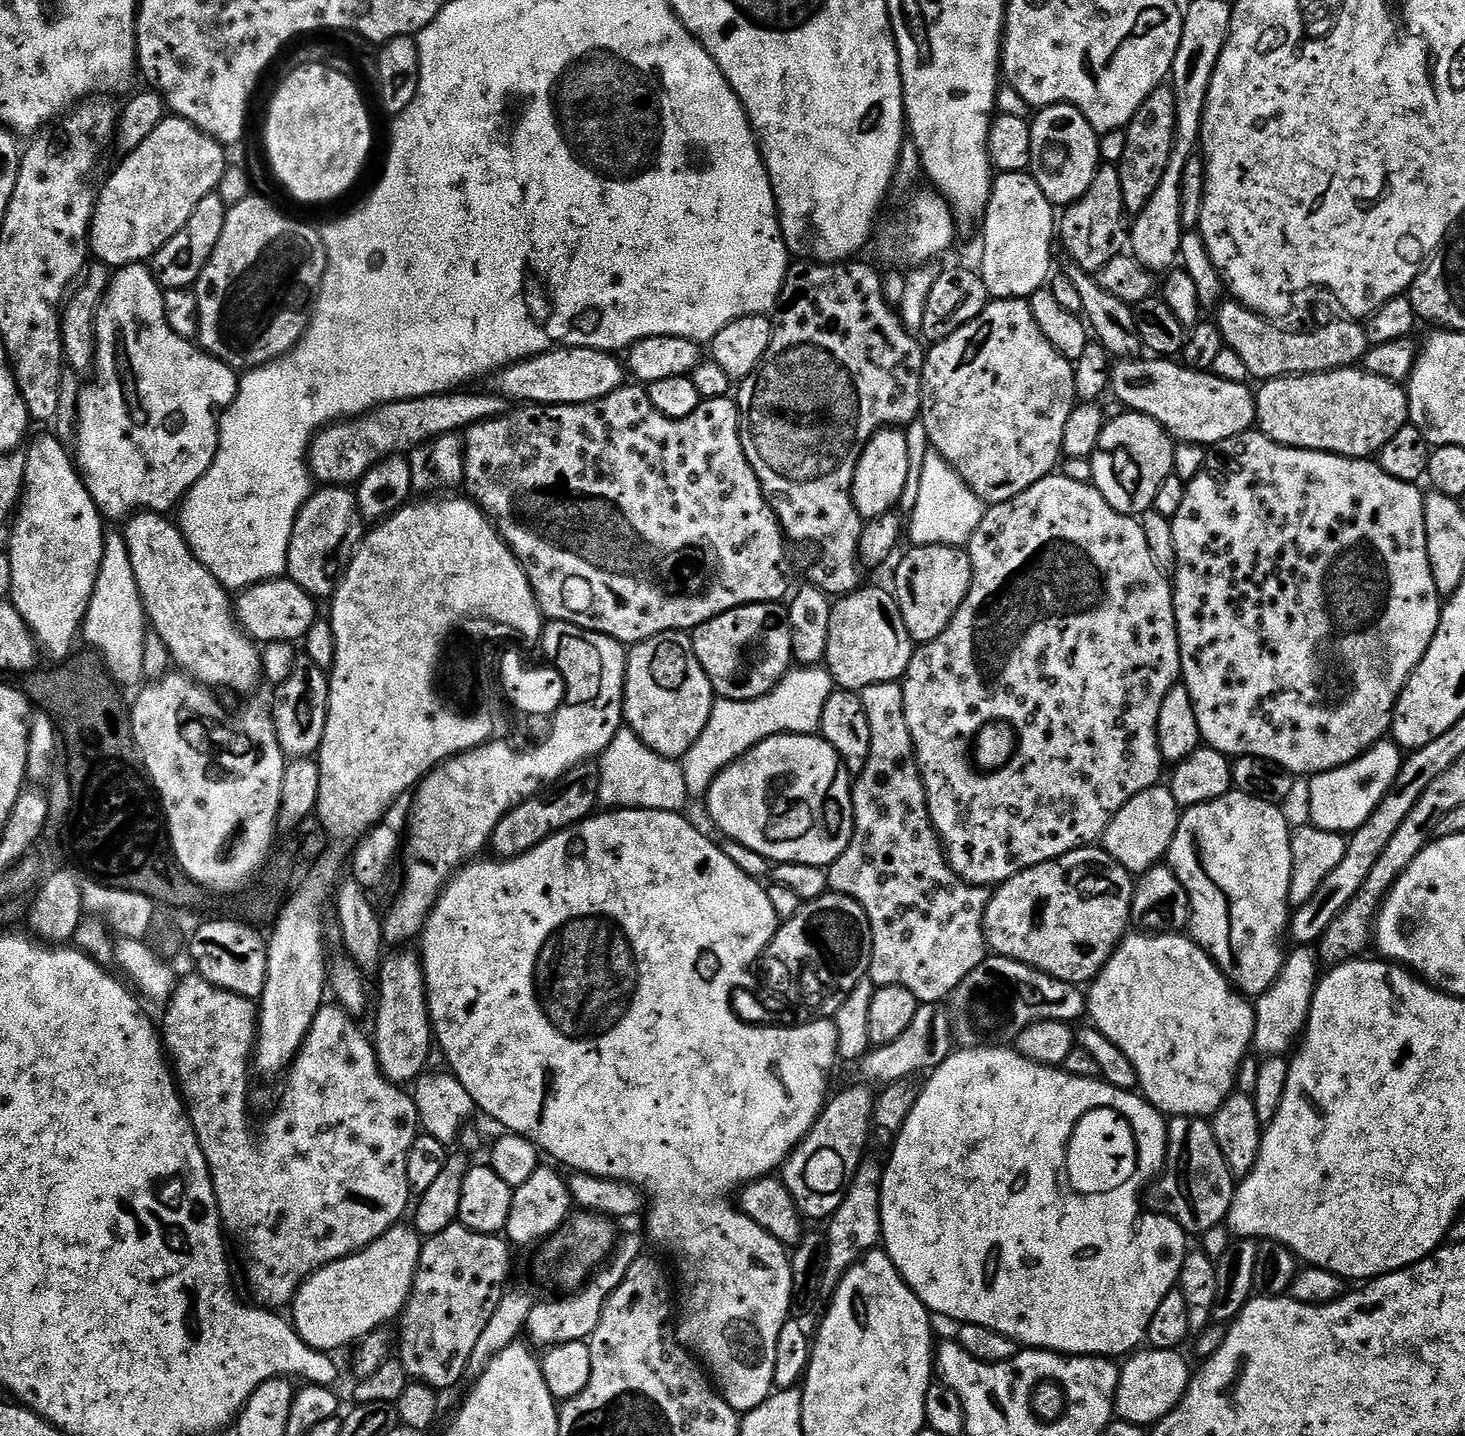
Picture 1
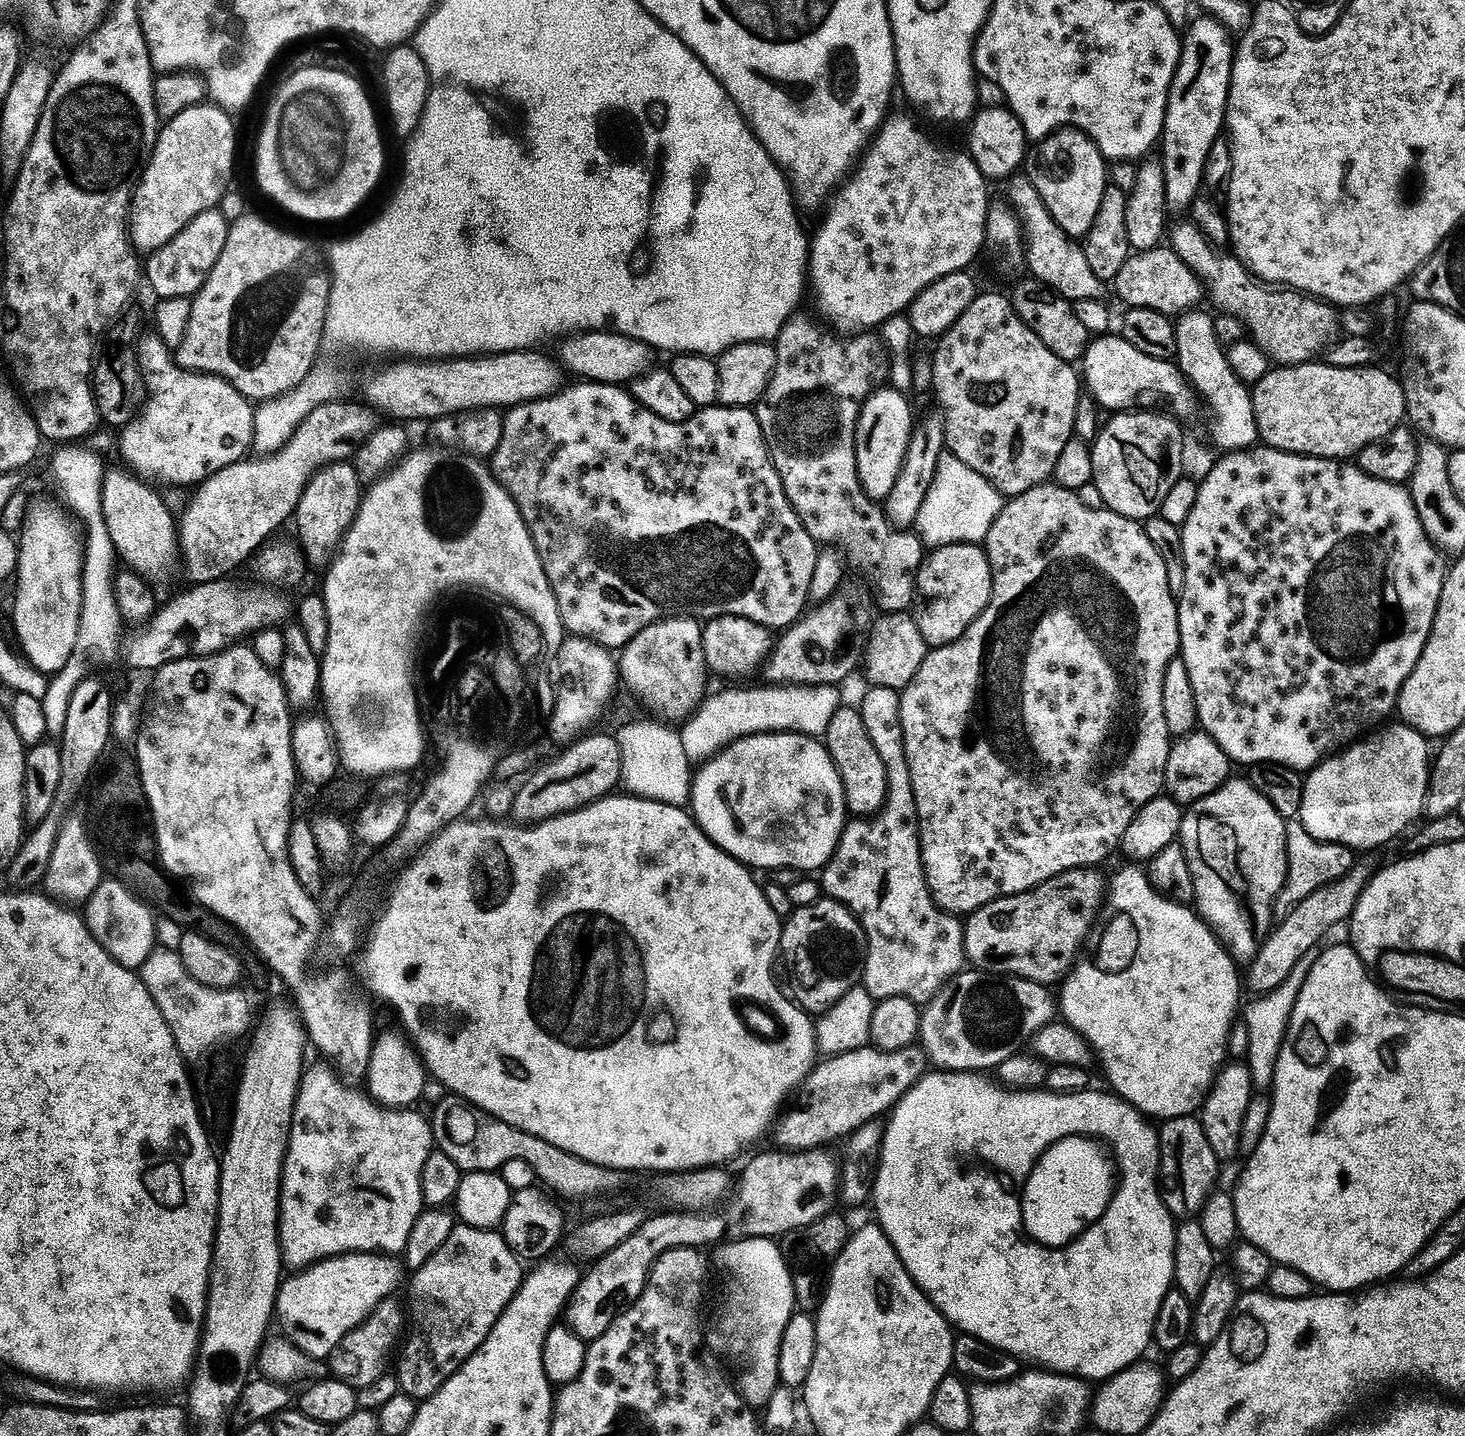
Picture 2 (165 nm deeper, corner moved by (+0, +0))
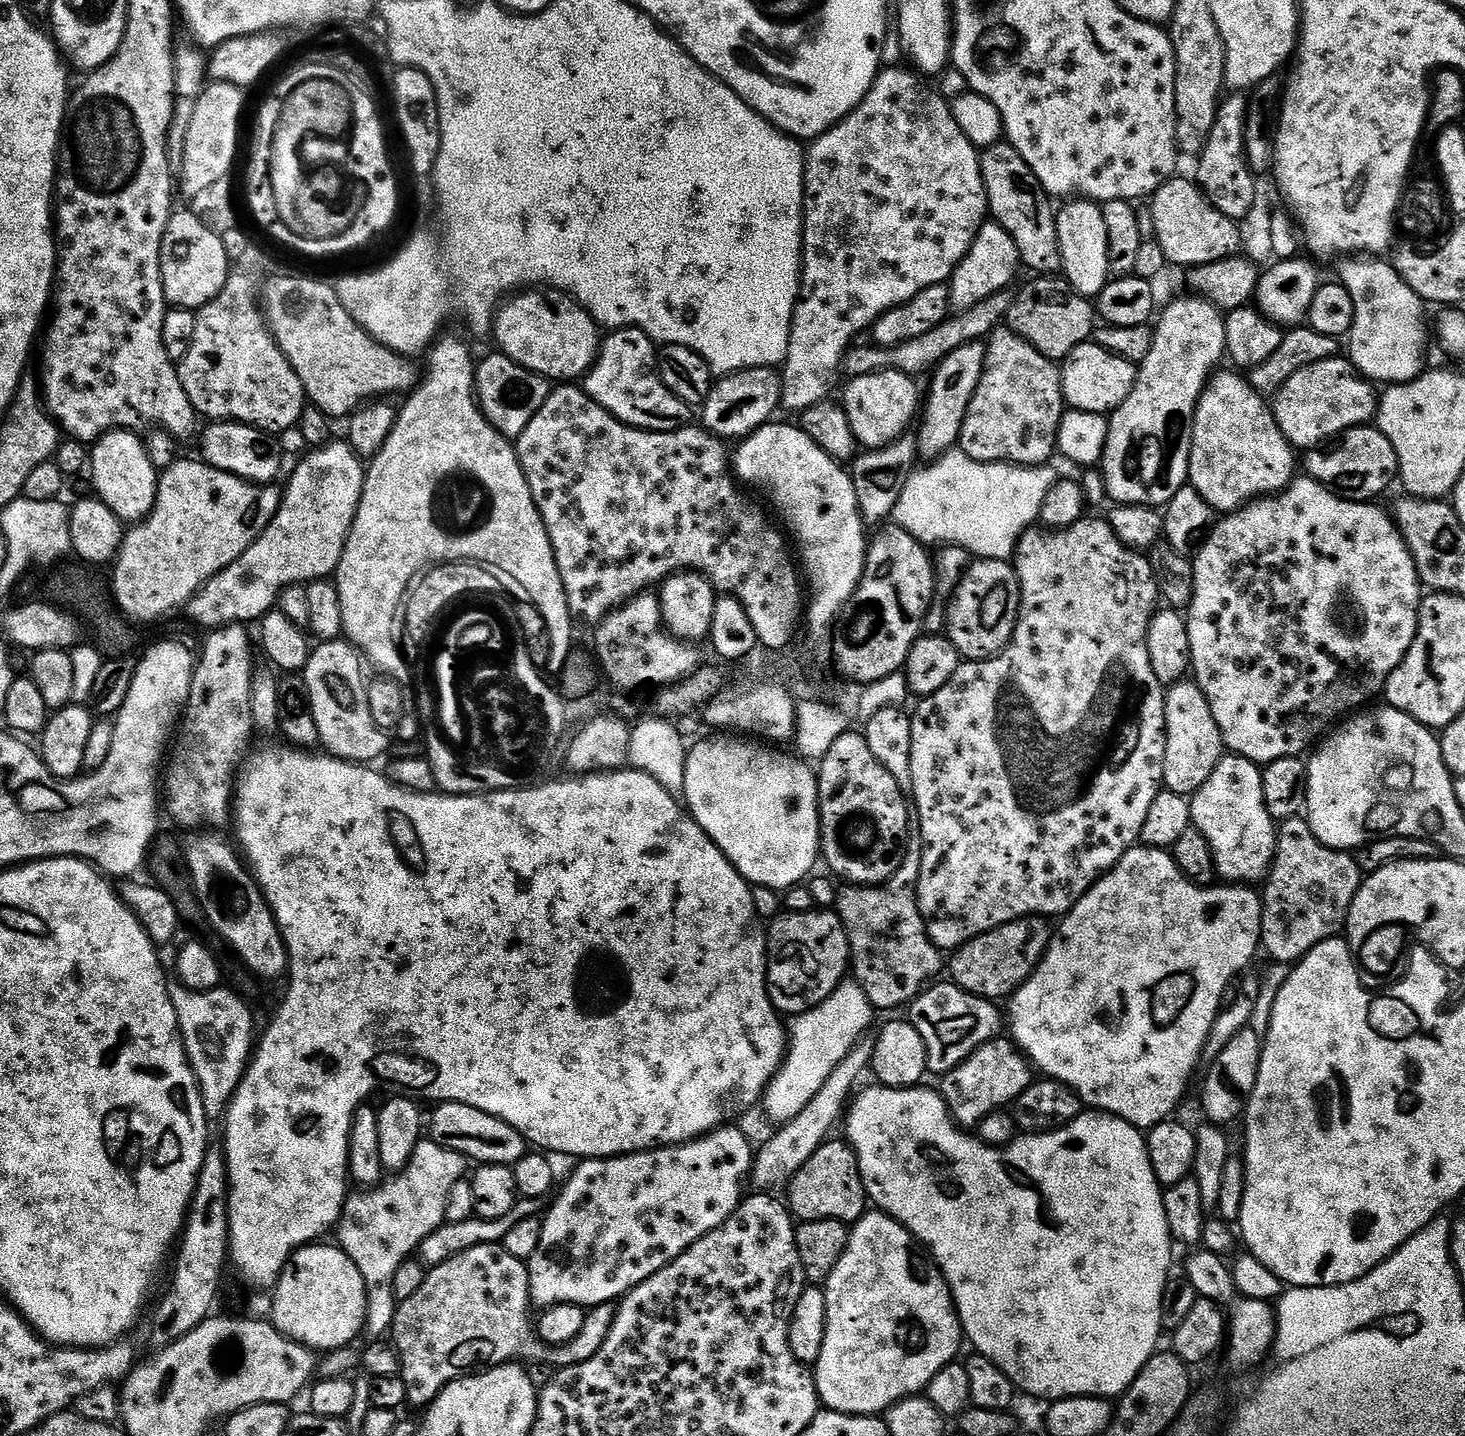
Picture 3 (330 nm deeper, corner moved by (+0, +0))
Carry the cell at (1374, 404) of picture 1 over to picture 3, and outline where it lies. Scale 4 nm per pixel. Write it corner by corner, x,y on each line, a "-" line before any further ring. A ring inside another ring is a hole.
1333,358
1314,362
1290,382
1280,387
1274,397
1274,411
1276,421
1293,449
1311,450
1319,448
1333,436
1339,437
1350,428
1367,425
1375,417
1378,403
1378,392
1357,371
1355,365
1348,358

